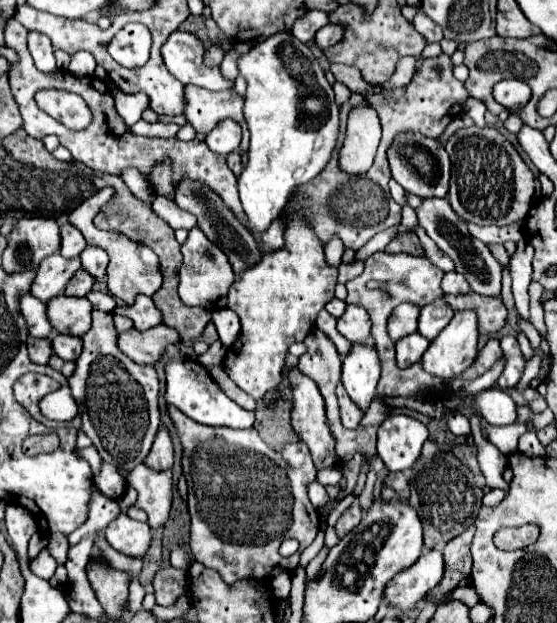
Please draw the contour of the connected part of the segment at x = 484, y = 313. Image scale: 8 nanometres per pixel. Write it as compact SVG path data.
M469 292L459 296L445 296L445 302L453 310L475 310L479 316L479 332L485 336L499 332L507 318L507 308L501 298L489 298Z

